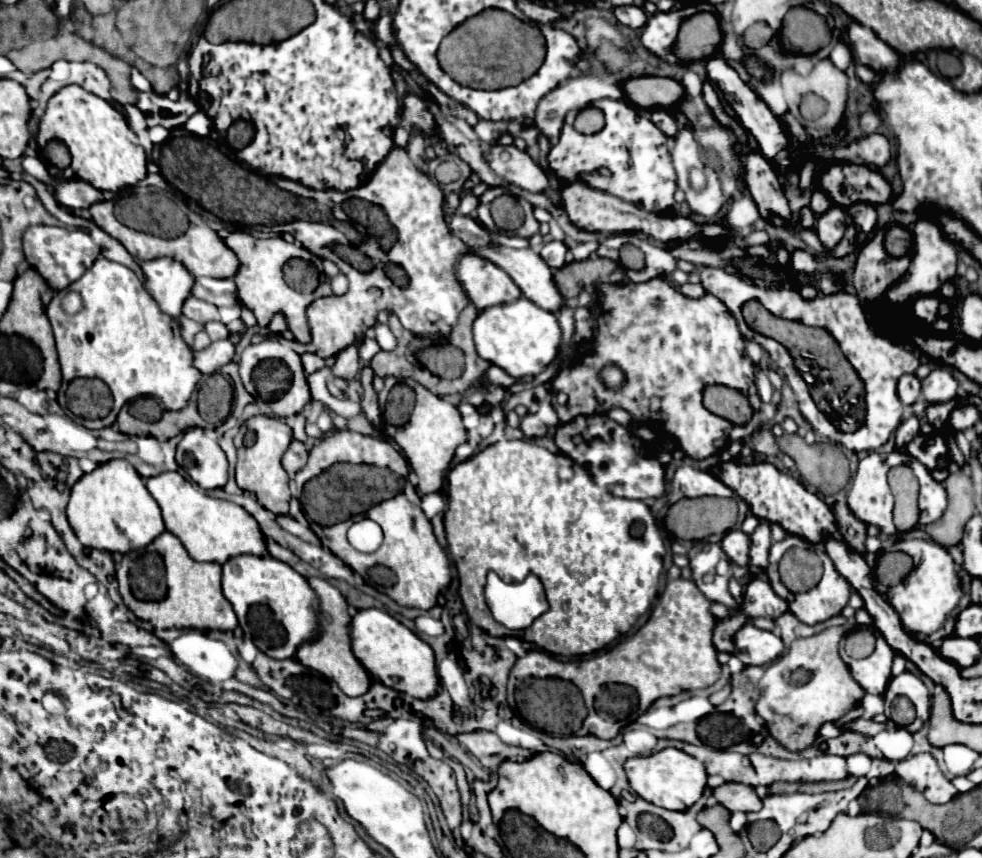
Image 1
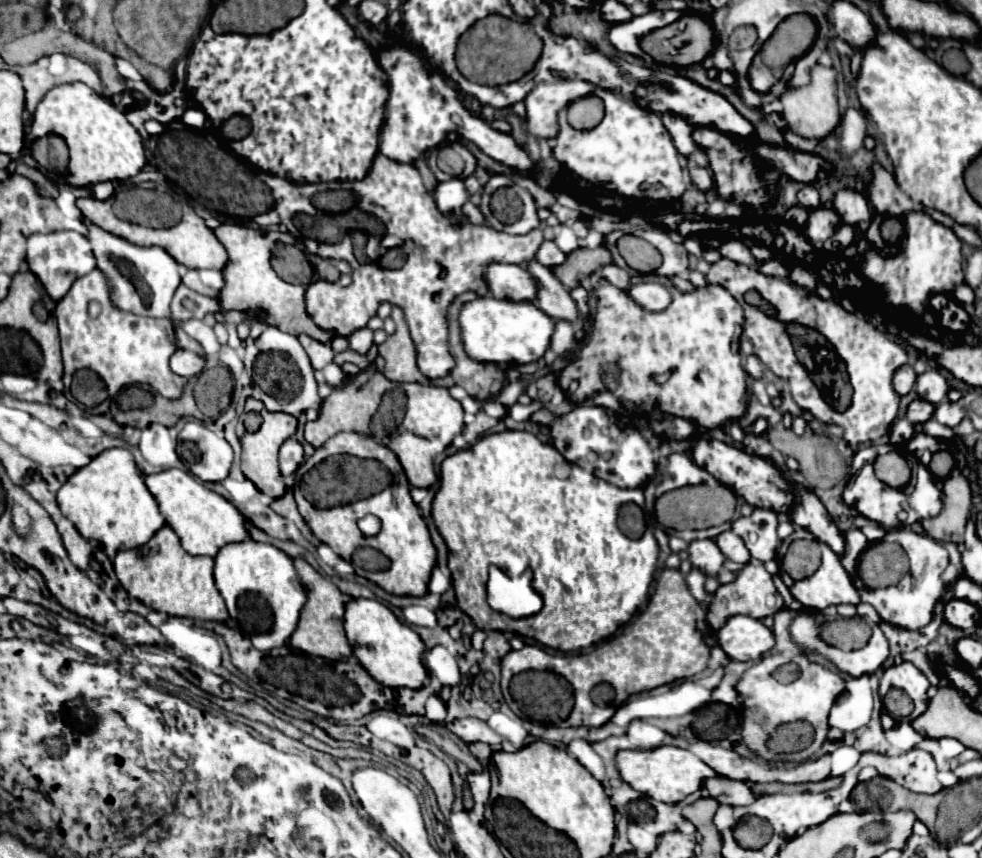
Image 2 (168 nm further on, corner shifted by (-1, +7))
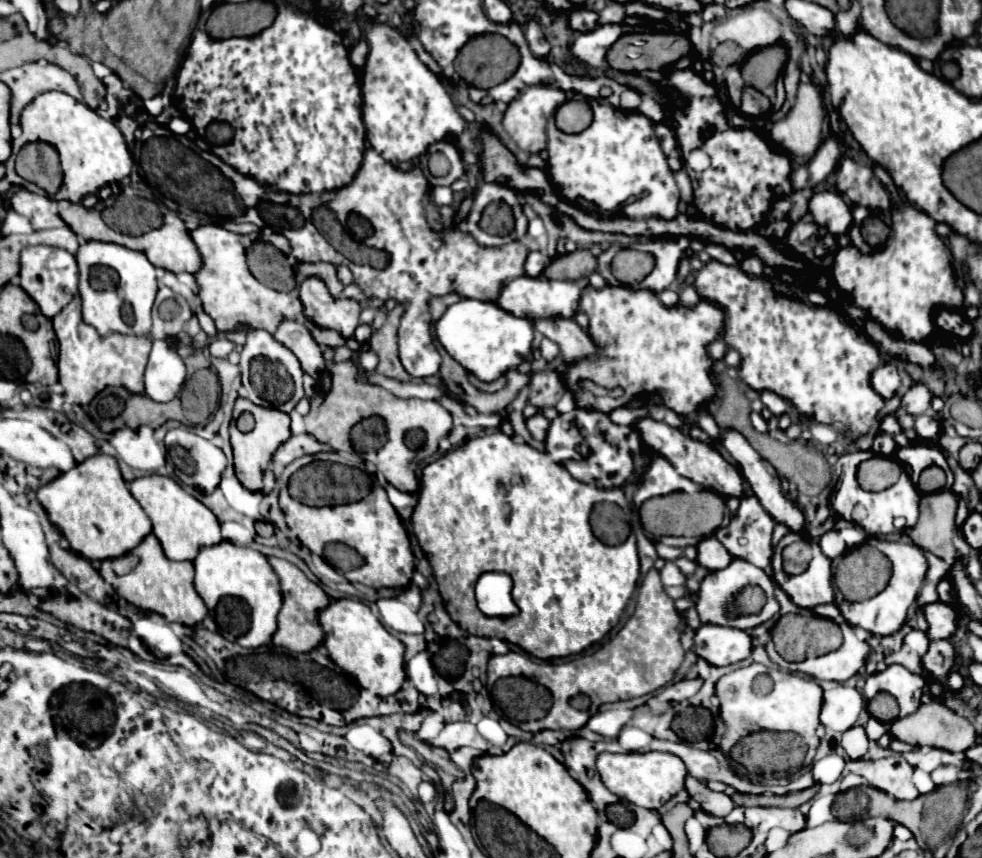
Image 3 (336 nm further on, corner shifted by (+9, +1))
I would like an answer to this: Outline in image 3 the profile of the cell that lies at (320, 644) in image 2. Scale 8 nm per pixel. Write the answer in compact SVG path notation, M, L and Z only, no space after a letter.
M268 557L270 567L280 579L280 591L282 591L282 609L278 613L278 629L272 635L272 643L278 647L286 647L296 653L310 651L312 647L318 647L324 641L324 631L318 623L318 611L328 605L328 595L322 591L322 587L314 581L310 581L296 565L292 565L286 559Z

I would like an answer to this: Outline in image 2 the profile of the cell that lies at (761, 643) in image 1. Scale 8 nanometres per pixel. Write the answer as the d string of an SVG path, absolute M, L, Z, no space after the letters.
M736 615L716 633L720 647L734 661L756 661L774 647L774 633L758 619Z

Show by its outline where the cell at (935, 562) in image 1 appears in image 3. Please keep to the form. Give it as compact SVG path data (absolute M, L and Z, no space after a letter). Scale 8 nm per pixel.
M870 537L868 543L876 547L880 553L884 553L892 563L892 577L888 581L888 587L876 597L860 601L860 603L850 603L850 601L836 601L836 603L848 625L862 627L872 635L892 635L906 621L906 611L916 601L916 595L924 583L928 563L926 563L924 551L912 543L894 543L894 541L882 541L876 537Z

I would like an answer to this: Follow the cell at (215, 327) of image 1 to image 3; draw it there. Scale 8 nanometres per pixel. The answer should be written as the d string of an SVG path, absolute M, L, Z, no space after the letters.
M218 339L218 341L210 343L208 347L210 347L210 353L212 353L214 357L228 357L228 353L234 349L234 343L230 343L230 341L226 341L226 339Z

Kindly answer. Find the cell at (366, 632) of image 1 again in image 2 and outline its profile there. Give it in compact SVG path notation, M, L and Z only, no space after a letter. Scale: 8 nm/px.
M352 599L346 605L344 629L348 635L348 643L352 645L354 657L378 683L386 687L408 689L420 689L424 685L428 677L428 671L422 661L426 645L420 635L408 625L404 625L386 605L374 599Z

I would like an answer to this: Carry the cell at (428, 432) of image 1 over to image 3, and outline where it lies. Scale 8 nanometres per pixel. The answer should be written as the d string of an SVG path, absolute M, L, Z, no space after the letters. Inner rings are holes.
M324 347L324 359L326 359L326 383L330 385L330 389L324 395L320 405L310 403L310 413L304 417L306 431L316 441L332 447L334 451L344 451L342 439L348 439L348 431L352 429L352 425L356 425L360 421L360 415L382 417L386 423L388 443L384 445L384 455L382 455L382 451L380 451L380 455L370 455L370 461L376 467L376 471L382 473L386 477L386 481L392 483L398 491L414 493L418 489L416 467L421 459L438 451L440 437L448 435L448 431L452 429L452 415L438 401L424 401L424 399L414 399L414 397L400 399L378 385L358 383L356 381L356 371L358 371L356 363L352 359L336 363L334 347ZM410 429L422 429L422 431L416 433ZM424 439L426 439L426 443L424 443Z

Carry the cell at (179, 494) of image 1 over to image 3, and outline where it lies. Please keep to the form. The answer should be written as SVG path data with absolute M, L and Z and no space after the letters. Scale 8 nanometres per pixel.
M148 475L134 479L130 483L130 493L142 505L146 515L152 521L152 533L160 541L164 555L172 561L194 561L200 547L216 545L222 541L220 523L208 507L204 507L198 499L188 495L174 479L162 475Z

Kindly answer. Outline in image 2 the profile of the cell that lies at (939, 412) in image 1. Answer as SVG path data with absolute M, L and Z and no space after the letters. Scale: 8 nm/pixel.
M916 399L916 401L912 401L912 403L908 405L906 419L912 421L912 423L926 423L932 415L934 415L934 405L930 405L928 401Z

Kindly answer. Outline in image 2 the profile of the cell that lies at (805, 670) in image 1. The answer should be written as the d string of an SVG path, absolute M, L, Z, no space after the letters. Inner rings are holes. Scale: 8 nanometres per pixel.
M798 653L792 657L792 663L786 663L784 655L766 655L762 657L758 663L754 663L738 681L736 685L740 697L744 699L744 725L742 725L742 741L758 755L762 755L764 759L772 759L772 761L806 761L812 753L816 753L822 743L827 740L829 730L828 717L830 707L834 705L836 697L846 689L846 681L826 669L824 665L818 665L814 661L810 661L804 653ZM786 665L786 681L780 683L776 677L776 671ZM790 721L810 721L816 735L814 741L798 751L798 753L772 753L768 749L768 741L776 735L776 727L782 723L790 723Z

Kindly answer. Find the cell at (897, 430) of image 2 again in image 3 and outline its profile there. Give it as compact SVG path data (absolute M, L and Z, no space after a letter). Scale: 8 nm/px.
M878 433L874 437L874 443L872 443L872 453L876 455L892 455L896 451L896 443L894 443L894 437L888 435L888 433Z

